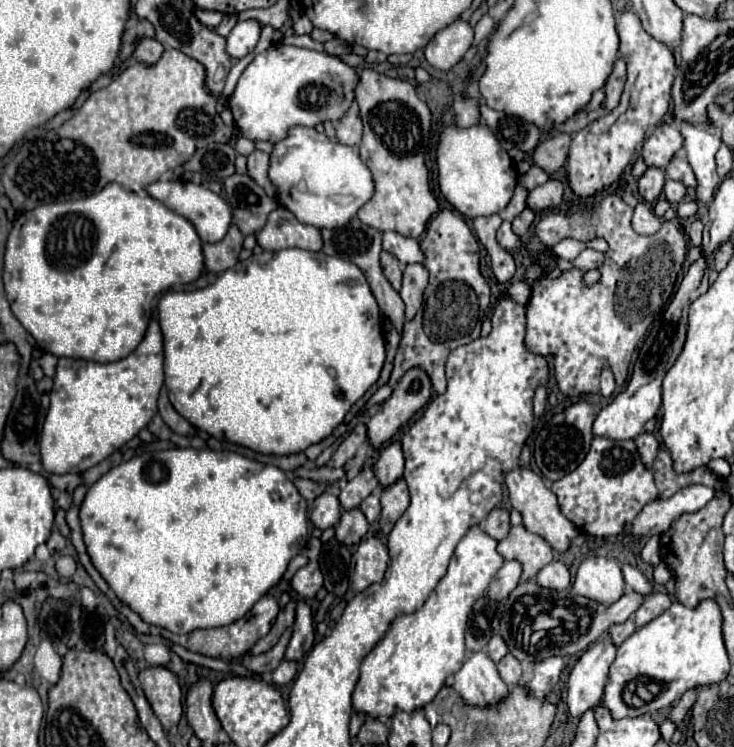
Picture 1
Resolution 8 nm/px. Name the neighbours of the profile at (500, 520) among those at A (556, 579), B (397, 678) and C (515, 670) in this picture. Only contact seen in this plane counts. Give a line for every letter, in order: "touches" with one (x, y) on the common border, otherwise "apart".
A: apart
B: touches (487, 534)
C: apart

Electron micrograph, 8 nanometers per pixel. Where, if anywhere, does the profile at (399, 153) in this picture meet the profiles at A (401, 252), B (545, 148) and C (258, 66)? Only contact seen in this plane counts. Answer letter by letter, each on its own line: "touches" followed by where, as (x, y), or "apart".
A: touches (401, 234)
B: apart
C: touches (357, 84)

